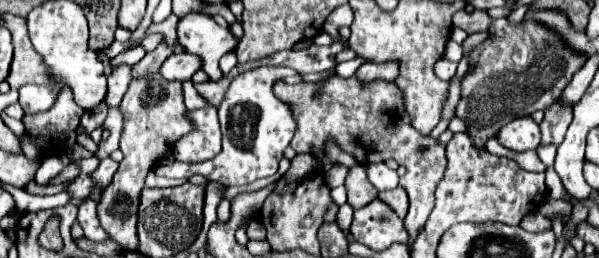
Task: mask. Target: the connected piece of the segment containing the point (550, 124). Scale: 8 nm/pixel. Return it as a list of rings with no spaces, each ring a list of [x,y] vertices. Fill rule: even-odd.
[[[554,102],[546,110],[546,116],[544,116],[542,124],[540,124],[542,146],[546,146],[546,144],[560,146],[564,136],[566,136],[566,130],[568,130],[570,122],[572,122],[572,108],[564,108],[558,102]]]

